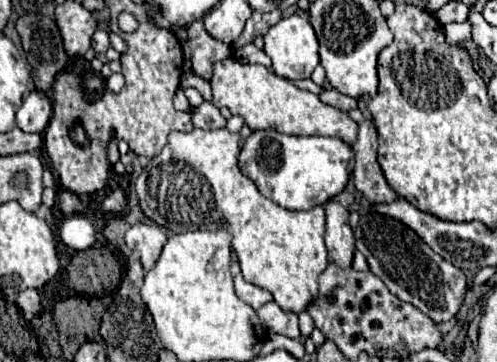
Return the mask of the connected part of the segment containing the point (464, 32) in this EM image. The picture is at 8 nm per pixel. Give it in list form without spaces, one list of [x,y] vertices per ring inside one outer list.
[[[468,21],[463,23],[453,22],[442,27],[449,45],[461,45],[463,41],[471,39],[471,25]]]

